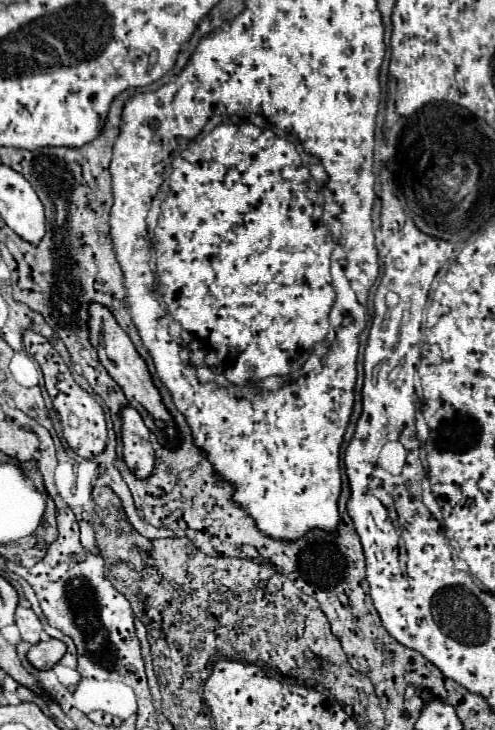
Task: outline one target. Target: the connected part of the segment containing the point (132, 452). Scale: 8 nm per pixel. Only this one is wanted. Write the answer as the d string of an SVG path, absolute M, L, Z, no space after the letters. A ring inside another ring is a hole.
M125 406L121 408L121 442L123 442L123 460L137 478L145 478L153 472L155 448L149 442L149 428L143 424L141 414Z

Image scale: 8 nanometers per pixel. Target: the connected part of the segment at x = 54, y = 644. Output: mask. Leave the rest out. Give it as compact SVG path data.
M49 638L45 642L33 644L31 650L27 652L27 660L39 670L49 670L63 658L63 654L65 654L65 644L61 640Z

